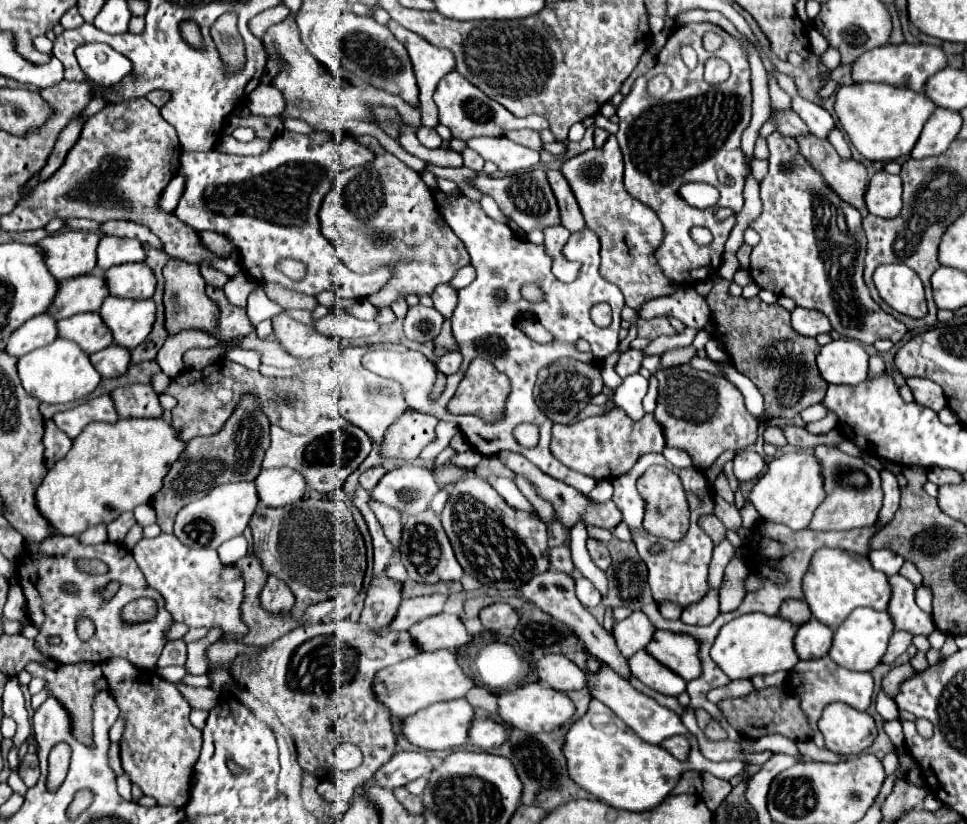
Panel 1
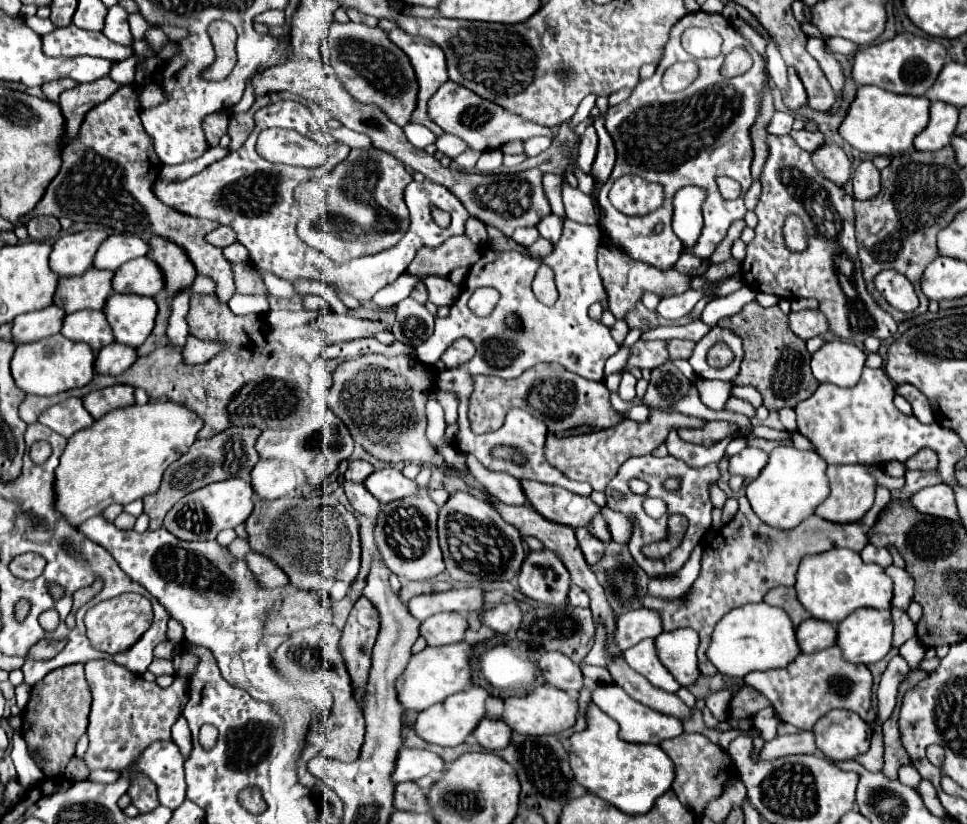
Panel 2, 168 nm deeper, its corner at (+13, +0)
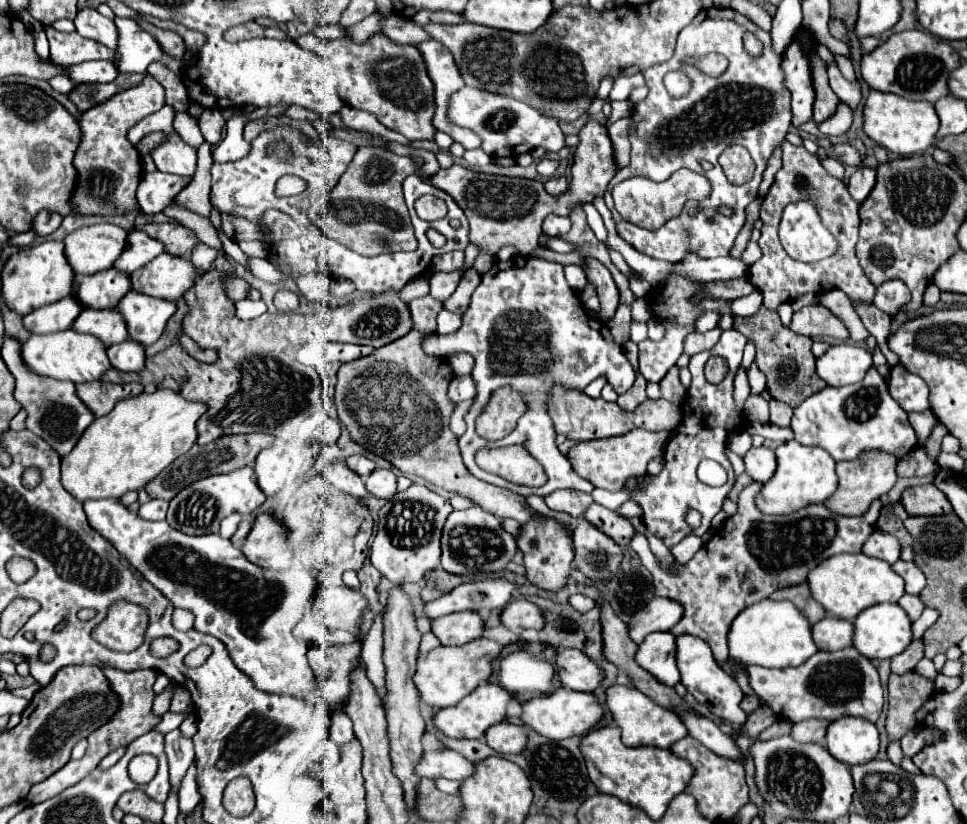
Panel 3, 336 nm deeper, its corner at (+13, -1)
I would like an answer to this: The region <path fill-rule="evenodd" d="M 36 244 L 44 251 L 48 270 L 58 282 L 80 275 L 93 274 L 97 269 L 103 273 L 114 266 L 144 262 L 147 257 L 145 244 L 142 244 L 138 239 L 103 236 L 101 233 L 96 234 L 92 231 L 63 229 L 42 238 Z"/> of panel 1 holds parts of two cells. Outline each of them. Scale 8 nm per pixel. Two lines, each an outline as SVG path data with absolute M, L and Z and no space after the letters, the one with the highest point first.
M60 230L39 241L46 265L56 280L63 281L97 271L97 247L103 234L92 231Z
M103 236L97 247L97 269L100 273L111 267L134 262L144 262L145 244L138 239Z

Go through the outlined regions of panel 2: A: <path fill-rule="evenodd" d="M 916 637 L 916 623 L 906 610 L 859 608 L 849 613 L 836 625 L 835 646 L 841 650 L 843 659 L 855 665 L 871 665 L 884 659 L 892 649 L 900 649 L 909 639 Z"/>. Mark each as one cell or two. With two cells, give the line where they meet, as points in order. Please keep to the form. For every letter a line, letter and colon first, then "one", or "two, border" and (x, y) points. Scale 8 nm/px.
A: two, border (890, 609), (893, 630), (891, 636), (892, 646)

